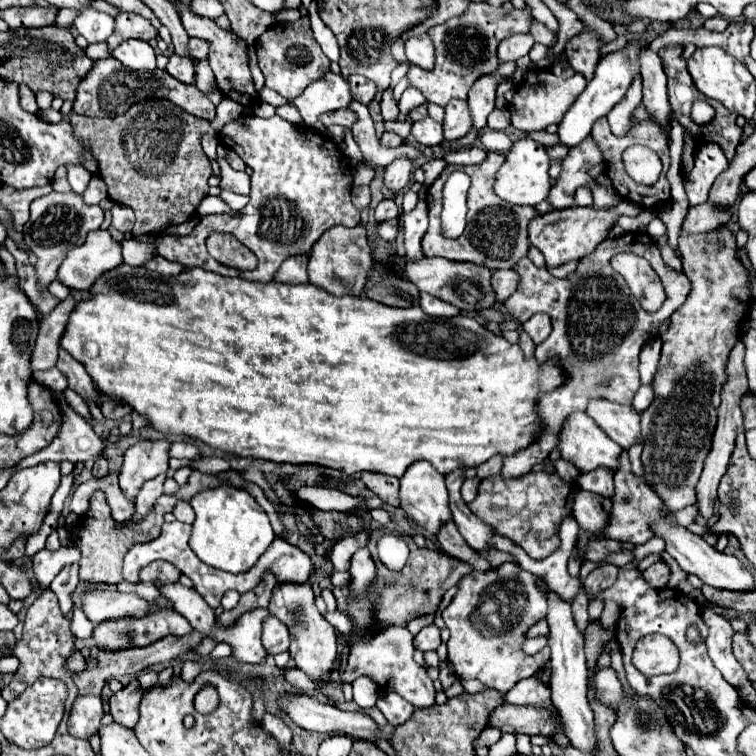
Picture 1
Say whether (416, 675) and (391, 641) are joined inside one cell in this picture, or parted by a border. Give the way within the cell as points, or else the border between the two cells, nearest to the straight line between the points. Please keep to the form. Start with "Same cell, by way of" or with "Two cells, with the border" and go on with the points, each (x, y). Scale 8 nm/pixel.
Same cell, by way of (405, 655)

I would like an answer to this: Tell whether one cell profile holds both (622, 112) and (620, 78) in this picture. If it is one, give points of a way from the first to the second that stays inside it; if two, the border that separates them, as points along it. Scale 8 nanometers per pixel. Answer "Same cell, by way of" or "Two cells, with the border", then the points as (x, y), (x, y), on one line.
Two cells, with the border (606, 117), (606, 114), (610, 112), (614, 104), (617, 104), (624, 98), (634, 76), (640, 73)

